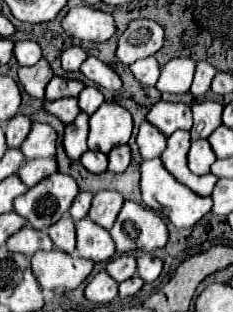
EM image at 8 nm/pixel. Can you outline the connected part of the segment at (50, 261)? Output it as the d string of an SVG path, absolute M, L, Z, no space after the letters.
M51 249L51 251L37 251L31 257L31 269L41 289L73 291L89 277L93 263L89 259L65 255L57 249Z

